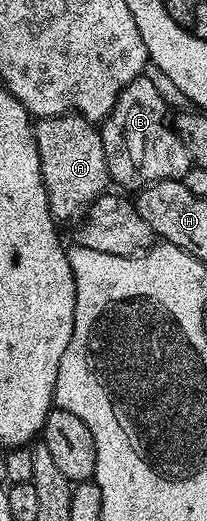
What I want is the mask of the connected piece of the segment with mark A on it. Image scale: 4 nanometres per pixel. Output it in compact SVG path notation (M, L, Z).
M73 113L38 119L33 128L50 214L61 224L69 219L81 220L99 195L107 190L108 172L101 130L84 116Z

